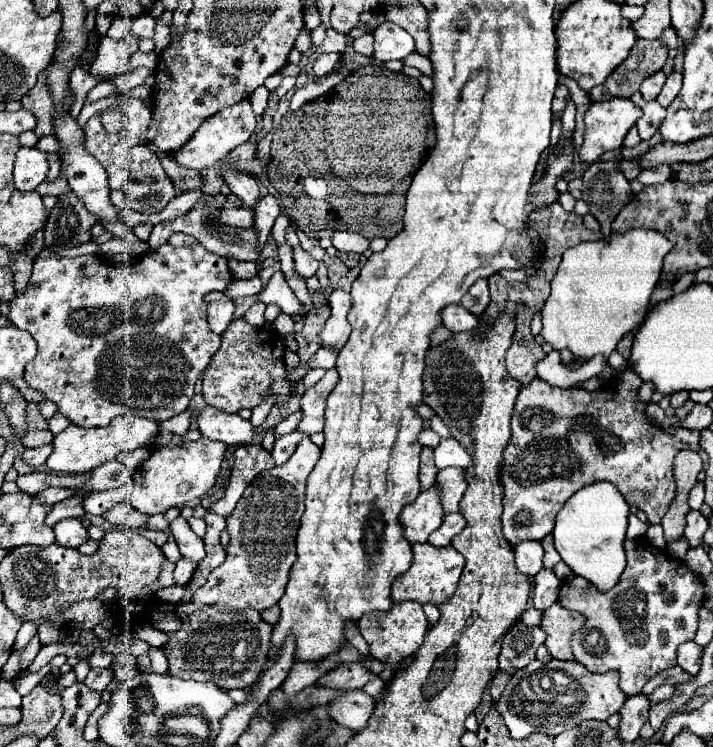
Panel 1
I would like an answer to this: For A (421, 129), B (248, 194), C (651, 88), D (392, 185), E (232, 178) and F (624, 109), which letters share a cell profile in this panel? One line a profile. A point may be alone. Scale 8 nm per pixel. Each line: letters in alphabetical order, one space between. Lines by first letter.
A D
B E
C
F

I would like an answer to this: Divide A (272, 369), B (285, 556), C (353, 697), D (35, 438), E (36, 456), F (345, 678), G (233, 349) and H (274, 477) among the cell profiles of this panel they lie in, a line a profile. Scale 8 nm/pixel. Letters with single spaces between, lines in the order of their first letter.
A G
B H
C
D
E
F

